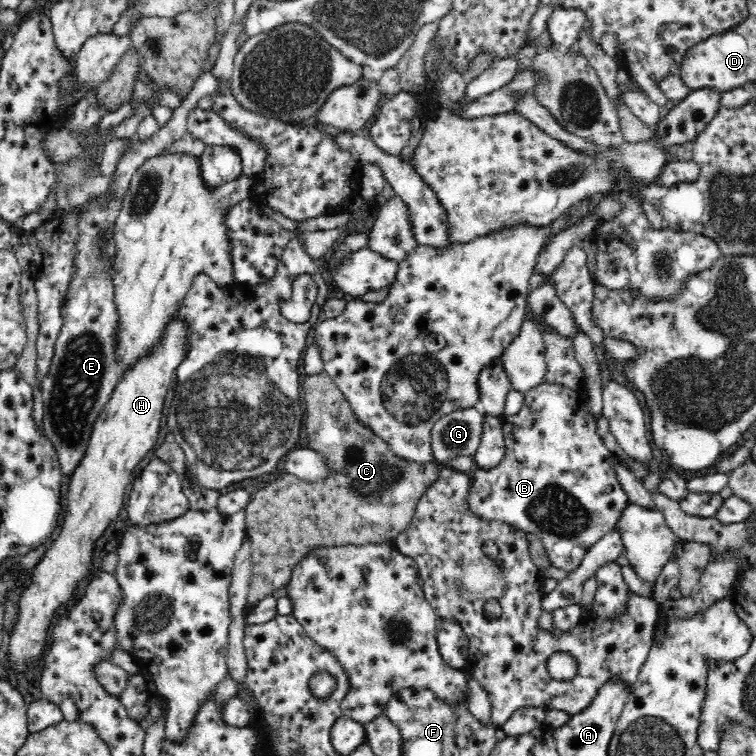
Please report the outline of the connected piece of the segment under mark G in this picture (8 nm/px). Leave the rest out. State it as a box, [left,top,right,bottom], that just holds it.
[431,406,487,463]

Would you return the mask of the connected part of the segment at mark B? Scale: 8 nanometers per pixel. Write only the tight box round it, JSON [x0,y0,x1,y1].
[468,384,629,572]

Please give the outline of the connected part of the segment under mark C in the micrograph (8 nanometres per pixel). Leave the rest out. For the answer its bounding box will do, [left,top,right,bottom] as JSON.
[245,371,442,606]

